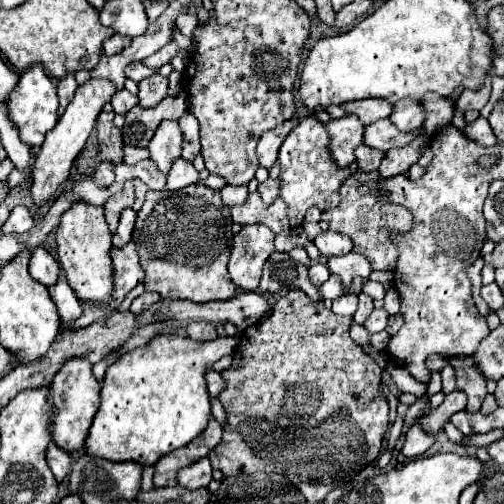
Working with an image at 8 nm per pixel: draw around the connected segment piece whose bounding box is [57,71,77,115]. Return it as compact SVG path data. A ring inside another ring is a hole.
M69 71L65 79L59 81L57 85L57 93L59 93L59 115L63 115L65 107L69 105L69 101L73 99L73 93L77 89L77 81L75 81L75 71Z

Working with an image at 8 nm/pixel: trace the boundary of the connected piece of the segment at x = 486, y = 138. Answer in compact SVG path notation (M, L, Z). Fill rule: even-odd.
M475 119L473 123L469 123L465 127L465 133L469 135L469 139L473 139L473 141L485 145L485 147L493 147L497 143L495 135L491 133L491 127L489 127L487 119Z

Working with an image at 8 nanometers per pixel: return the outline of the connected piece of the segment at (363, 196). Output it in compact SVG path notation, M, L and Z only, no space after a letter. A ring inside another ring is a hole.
M355 171L349 179L343 181L343 187L339 187L339 195L341 195L341 203L335 209L327 209L323 211L321 219L329 223L329 227L333 231L345 233L353 239L353 251L367 255L367 259L371 259L373 269L395 269L397 263L397 243L393 237L397 235L407 235L415 221L411 211L407 211L405 207L389 201L383 191L381 191L381 183L385 179L377 175L377 171L373 173L365 173L365 171Z

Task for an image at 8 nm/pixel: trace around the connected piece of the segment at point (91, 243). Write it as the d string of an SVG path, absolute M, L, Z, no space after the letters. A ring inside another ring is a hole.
M83 201L73 203L69 211L63 213L57 227L57 257L71 289L81 301L93 305L107 305L113 299L113 263L111 263L111 231L105 223L103 207L93 207Z

